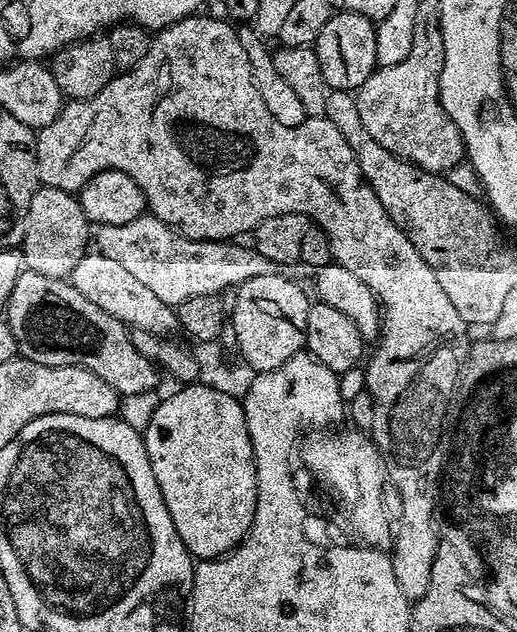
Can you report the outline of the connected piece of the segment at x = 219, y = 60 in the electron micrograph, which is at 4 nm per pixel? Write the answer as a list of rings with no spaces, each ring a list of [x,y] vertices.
[[[202,16],[185,17],[172,23],[167,29],[157,30],[156,36],[150,42],[148,55],[144,55],[144,59],[140,59],[140,63],[136,63],[136,67],[115,75],[108,83],[108,87],[104,87],[104,91],[92,95],[92,99],[67,100],[62,106],[60,115],[56,115],[56,119],[52,119],[52,123],[48,123],[48,127],[37,130],[36,171],[38,180],[45,187],[56,187],[60,191],[77,194],[86,186],[88,179],[92,179],[100,171],[109,169],[124,171],[128,175],[132,175],[138,186],[144,191],[147,210],[153,216],[159,217],[165,225],[177,229],[182,236],[190,237],[194,241],[238,239],[241,238],[238,237],[241,233],[253,234],[254,228],[260,223],[264,223],[264,219],[272,219],[272,215],[303,213],[305,217],[310,218],[311,222],[316,223],[317,228],[324,231],[324,235],[328,235],[328,243],[332,243],[333,264],[348,267],[348,271],[352,271],[352,275],[356,275],[356,279],[360,279],[367,285],[374,296],[378,298],[381,308],[384,310],[384,324],[376,341],[379,351],[382,353],[434,353],[434,369],[378,369],[377,363],[370,360],[367,360],[364,365],[366,392],[370,394],[375,405],[375,422],[372,423],[369,432],[382,457],[382,462],[386,465],[386,477],[398,488],[398,497],[402,500],[402,526],[399,529],[397,526],[396,536],[392,541],[390,562],[392,571],[396,571],[396,583],[400,583],[400,591],[404,591],[406,600],[413,603],[426,594],[432,583],[432,563],[436,560],[436,551],[440,544],[440,526],[436,520],[438,454],[442,443],[443,426],[447,423],[452,402],[460,389],[458,376],[460,378],[463,376],[464,366],[470,356],[471,330],[466,321],[460,319],[456,307],[452,307],[452,302],[448,299],[444,287],[440,287],[440,282],[436,280],[436,274],[432,272],[432,267],[428,267],[428,263],[424,263],[424,259],[420,255],[420,251],[416,251],[412,239],[408,239],[408,235],[404,235],[404,231],[392,220],[388,211],[384,211],[380,199],[376,199],[376,191],[372,191],[372,187],[364,179],[364,175],[360,171],[360,163],[356,163],[356,155],[352,155],[352,147],[348,147],[348,139],[344,139],[344,135],[340,135],[340,131],[336,131],[336,123],[332,123],[325,115],[306,117],[299,125],[285,125],[284,122],[277,121],[273,111],[266,106],[266,101],[262,98],[257,83],[254,82],[254,65],[250,62],[249,51],[242,46],[242,41],[238,38],[237,31],[234,30],[237,28],[221,16],[219,16],[220,18]]]

